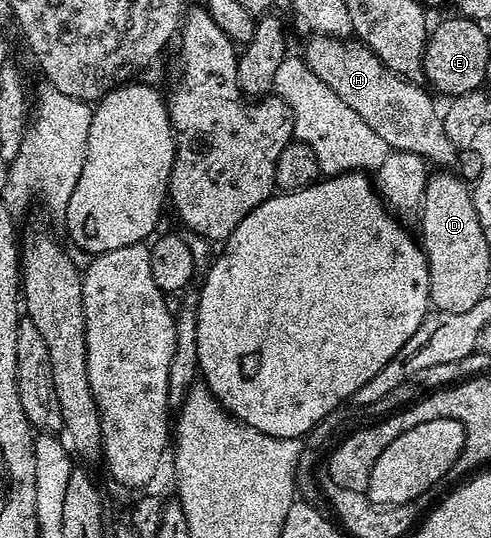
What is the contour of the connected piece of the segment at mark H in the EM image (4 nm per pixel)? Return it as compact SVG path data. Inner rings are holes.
M319 35L309 36L309 41L304 45L302 58L314 75L322 79L330 90L338 95L351 110L366 121L366 124L373 129L377 135L381 136L395 152L412 153L423 156L433 166L450 169L460 153L446 135L442 121L441 110L436 110L436 105L432 102L433 94L427 88L419 89L415 80L407 77L400 77L390 67L382 63L366 46L360 44L356 39L341 39L339 37L321 37Z

